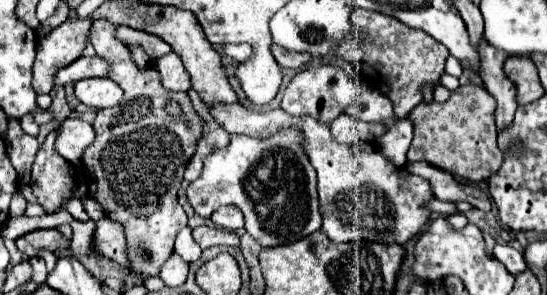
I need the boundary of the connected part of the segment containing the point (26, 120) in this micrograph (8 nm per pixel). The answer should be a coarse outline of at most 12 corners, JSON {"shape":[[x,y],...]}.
{"shape":[[39,110],[20,118],[20,126],[26,134],[36,137],[40,127],[34,122]]}

